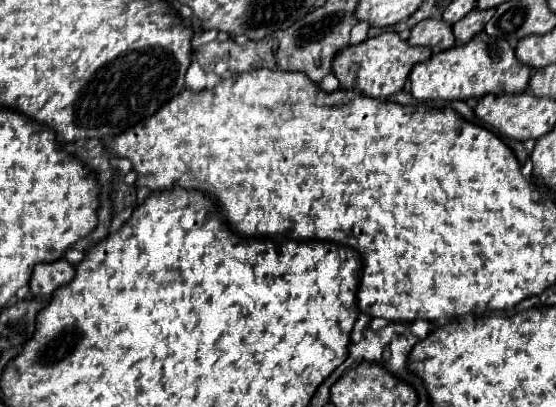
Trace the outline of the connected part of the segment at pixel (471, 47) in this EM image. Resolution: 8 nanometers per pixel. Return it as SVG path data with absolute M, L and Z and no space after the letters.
M479 32L471 42L453 46L433 54L427 62L415 64L409 74L411 94L417 100L467 100L485 94L521 94L527 88L531 68L517 62L515 52L507 40L491 38Z

